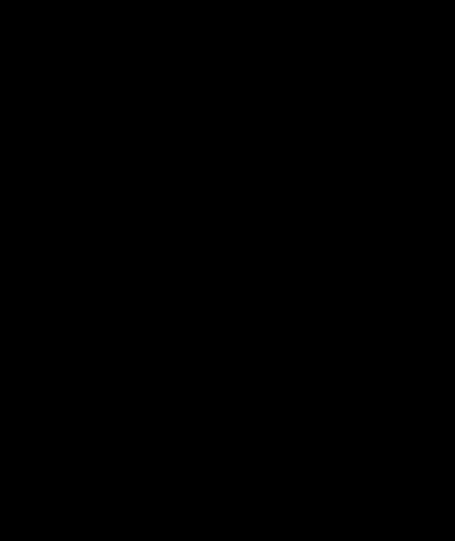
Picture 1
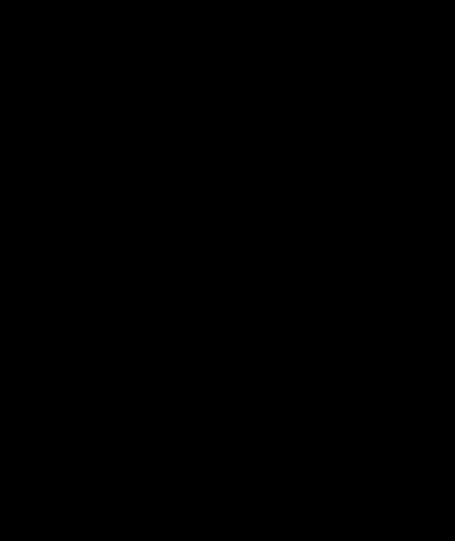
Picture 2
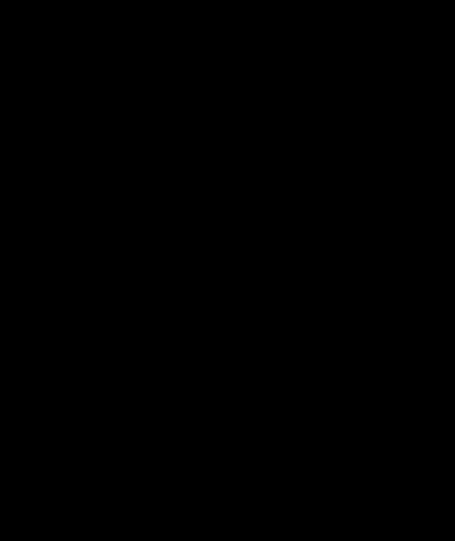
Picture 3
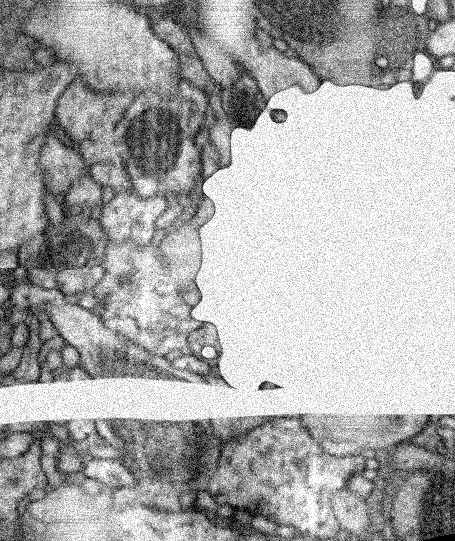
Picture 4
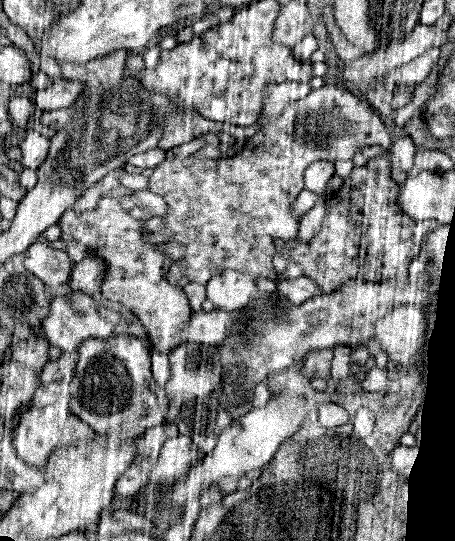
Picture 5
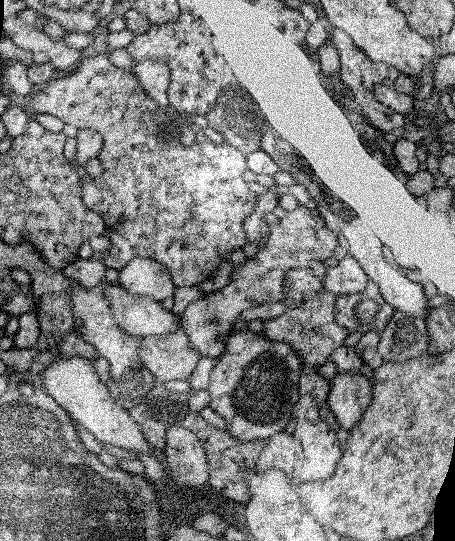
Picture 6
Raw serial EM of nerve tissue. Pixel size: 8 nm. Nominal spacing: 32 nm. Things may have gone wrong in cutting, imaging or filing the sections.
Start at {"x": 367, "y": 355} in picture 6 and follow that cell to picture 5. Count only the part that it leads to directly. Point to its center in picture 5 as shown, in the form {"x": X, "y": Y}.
{"x": 2, "y": 339}

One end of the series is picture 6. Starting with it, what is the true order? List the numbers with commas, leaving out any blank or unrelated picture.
6, 5, 4

